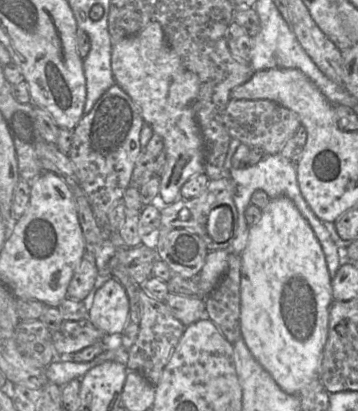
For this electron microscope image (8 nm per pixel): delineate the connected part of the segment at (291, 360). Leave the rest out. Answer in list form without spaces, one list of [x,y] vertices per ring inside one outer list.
[[[281,196],[270,199],[269,203],[261,211],[259,222],[249,227],[248,243],[241,254],[240,332],[254,358],[273,377],[279,387],[287,394],[298,395],[303,387],[319,377],[322,354],[328,338],[330,309],[334,303],[331,287],[332,280],[319,241],[308,222],[289,198]]]

